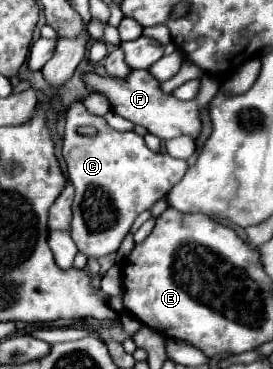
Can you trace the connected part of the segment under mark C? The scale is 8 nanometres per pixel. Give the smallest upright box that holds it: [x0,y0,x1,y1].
[63,101,187,257]

